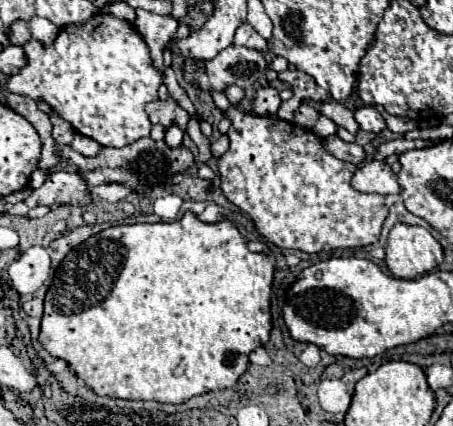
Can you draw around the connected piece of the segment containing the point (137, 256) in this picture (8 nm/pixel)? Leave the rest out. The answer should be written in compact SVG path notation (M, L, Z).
M185 213L179 221L173 221L173 223L137 223L137 225L115 225L115 227L109 227L93 237L89 237L87 241L83 241L79 247L75 247L63 261L61 265L57 267L55 271L55 277L53 277L53 285L49 287L47 291L47 297L45 297L45 313L43 313L43 321L41 321L41 335L39 335L39 343L53 355L53 357L59 357L59 359L65 359L77 373L77 377L87 385L91 387L97 395L107 395L107 397L115 397L115 399L143 399L143 401L161 401L161 403L183 403L195 395L201 395L201 393L207 393L207 391L215 391L215 389L233 389L239 381L239 377L247 371L249 367L249 355L257 349L257 347L263 347L267 341L269 341L269 333L271 333L271 285L273 285L273 275L275 275L275 257L271 255L265 255L265 253L253 253L249 251L247 247L247 239L239 233L239 229L223 219L223 221L217 221L217 223L203 223L197 219L197 215L193 213Z

